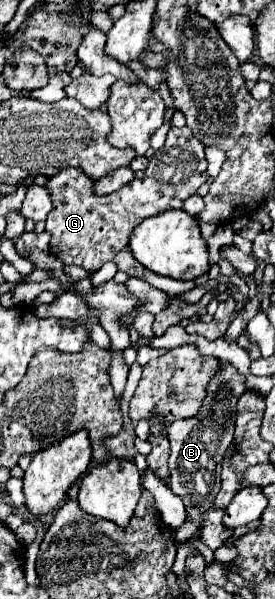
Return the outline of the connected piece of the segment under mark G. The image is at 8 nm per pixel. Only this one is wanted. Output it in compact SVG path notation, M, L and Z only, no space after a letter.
M171 127L165 147L153 153L145 175L103 197L93 195L93 181L81 173L81 169L63 169L49 177L45 185L53 201L45 227L51 235L49 251L67 265L79 265L85 271L95 273L103 263L111 261L121 249L125 249L131 231L143 219L167 209L181 209L183 201L195 195L207 179L209 175L203 145L189 127Z

